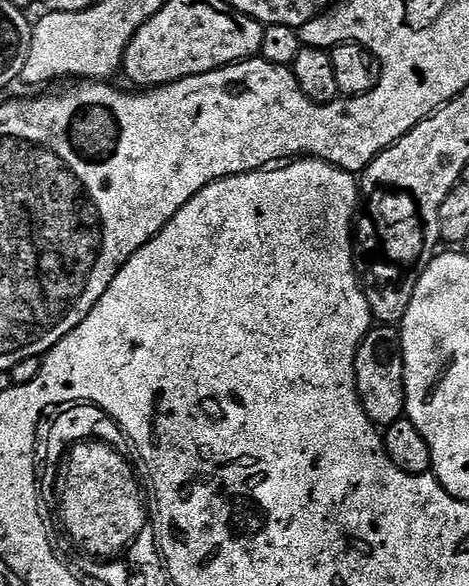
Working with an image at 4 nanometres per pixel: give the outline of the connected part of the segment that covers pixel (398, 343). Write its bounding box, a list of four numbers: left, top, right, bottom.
[354,326,406,426]

